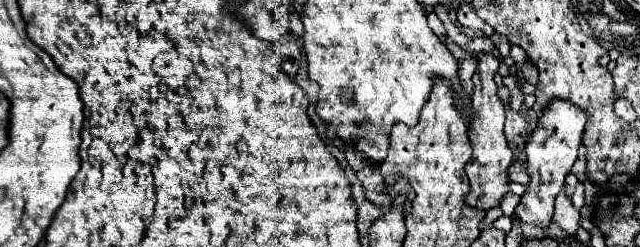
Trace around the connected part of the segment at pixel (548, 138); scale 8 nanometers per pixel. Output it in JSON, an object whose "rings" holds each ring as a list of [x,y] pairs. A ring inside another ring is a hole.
{"rings":[[[554,101],[554,105],[546,105],[546,113],[538,119],[536,129],[530,135],[530,141],[526,141],[526,153],[528,153],[528,193],[522,195],[520,205],[516,207],[516,217],[526,223],[534,223],[540,227],[548,227],[552,213],[554,213],[554,197],[564,189],[564,179],[570,173],[576,157],[578,157],[578,145],[582,143],[586,125],[586,113],[578,109],[578,105],[570,105],[570,101]]]}

